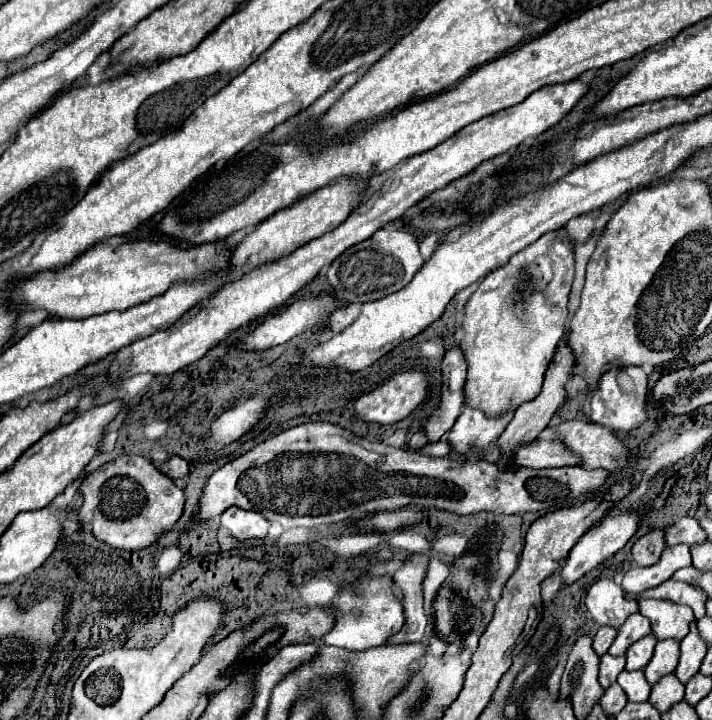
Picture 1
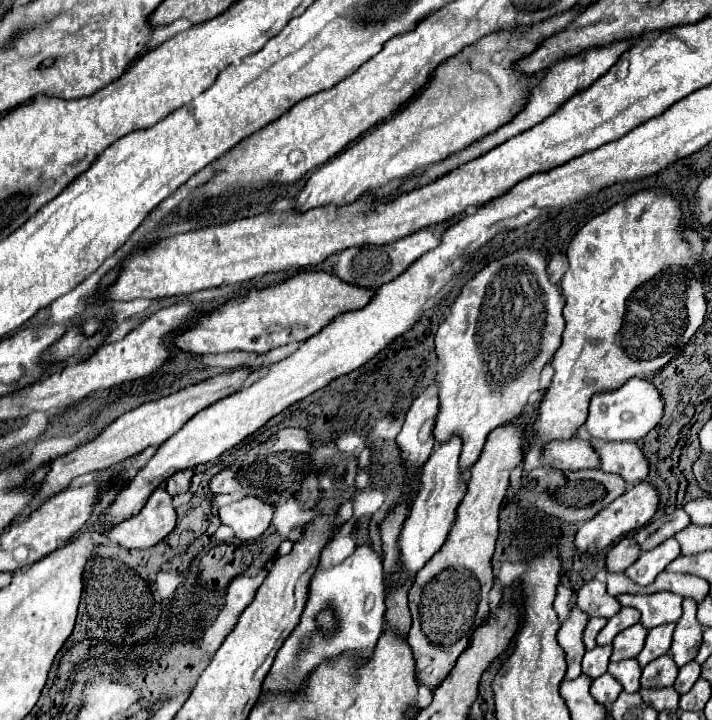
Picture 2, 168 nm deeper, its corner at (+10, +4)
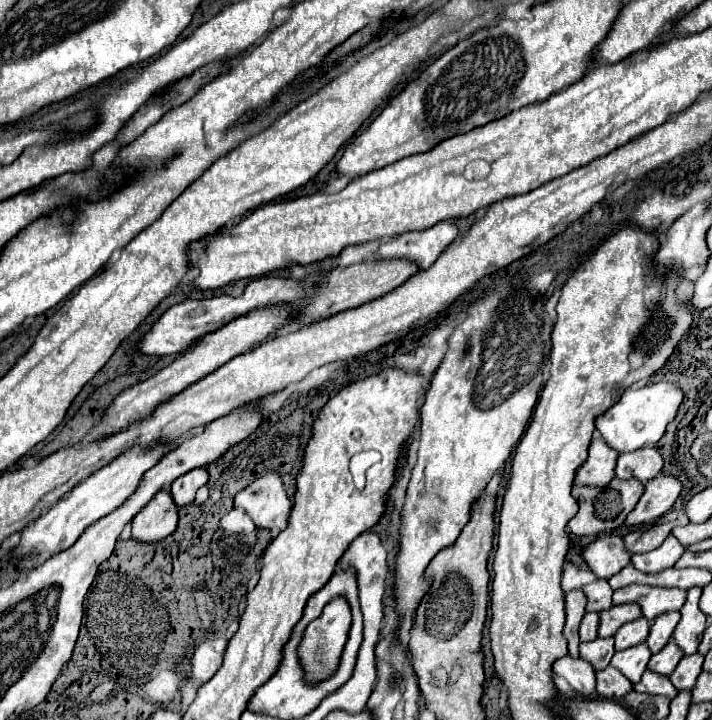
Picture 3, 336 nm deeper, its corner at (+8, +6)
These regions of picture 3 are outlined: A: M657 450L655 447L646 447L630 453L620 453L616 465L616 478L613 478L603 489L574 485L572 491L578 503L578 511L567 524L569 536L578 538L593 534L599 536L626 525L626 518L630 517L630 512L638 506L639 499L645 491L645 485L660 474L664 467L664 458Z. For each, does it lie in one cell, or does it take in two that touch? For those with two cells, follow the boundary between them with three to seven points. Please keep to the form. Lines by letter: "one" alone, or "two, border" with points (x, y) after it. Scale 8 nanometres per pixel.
A: two, border (616, 478), (635, 478), (644, 485)

